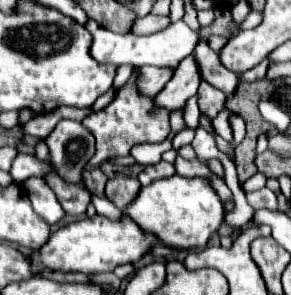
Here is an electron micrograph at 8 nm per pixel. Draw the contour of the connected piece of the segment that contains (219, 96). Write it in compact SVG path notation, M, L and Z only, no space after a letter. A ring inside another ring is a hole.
M205 80L201 82L197 96L199 96L199 110L205 112L209 118L215 118L221 112L221 108L225 106L225 100L227 100L227 96L223 92L215 90Z

